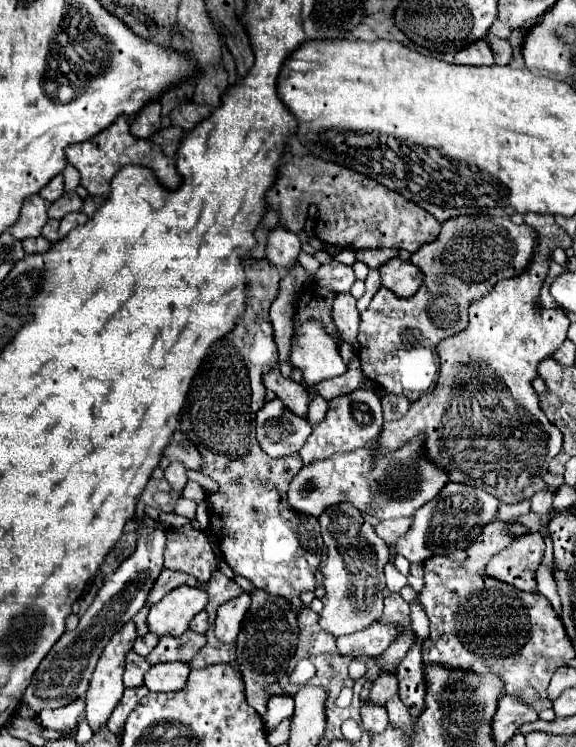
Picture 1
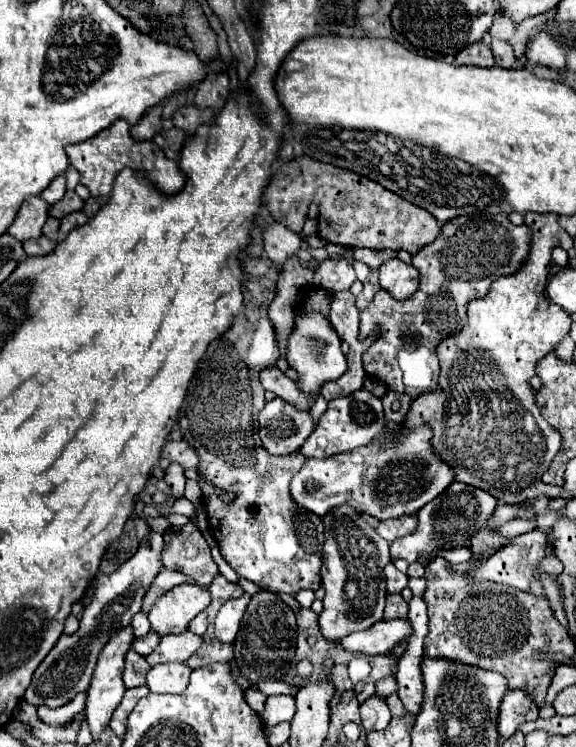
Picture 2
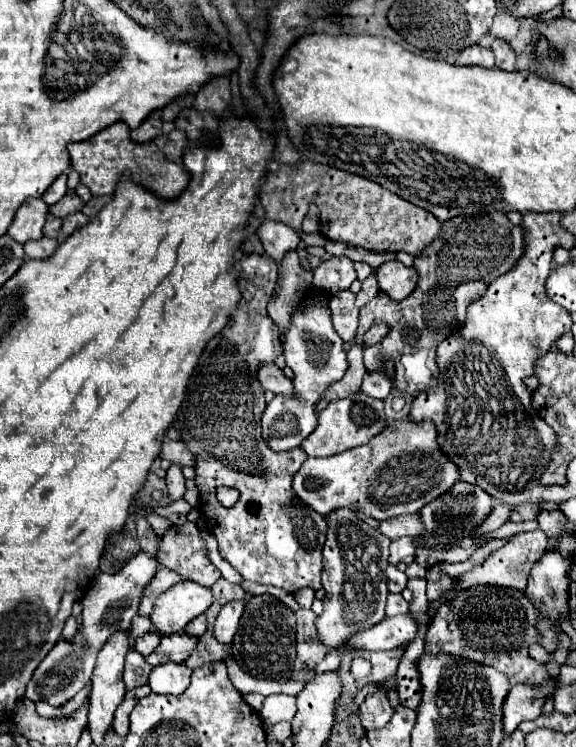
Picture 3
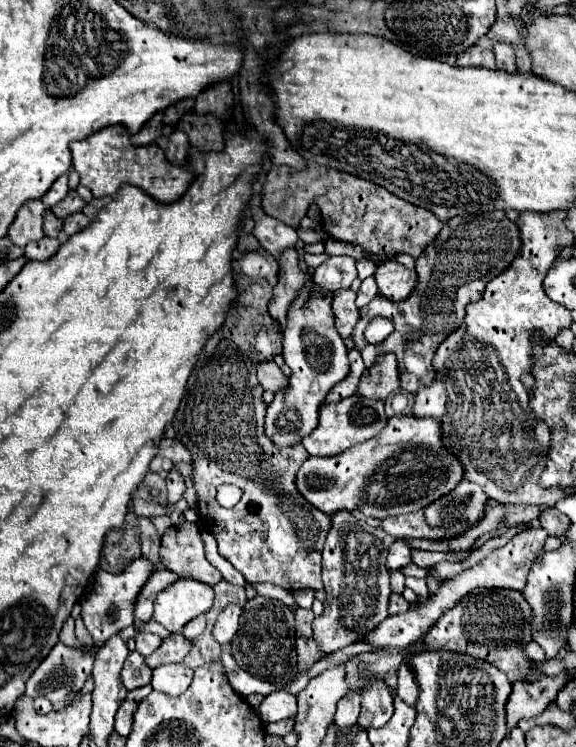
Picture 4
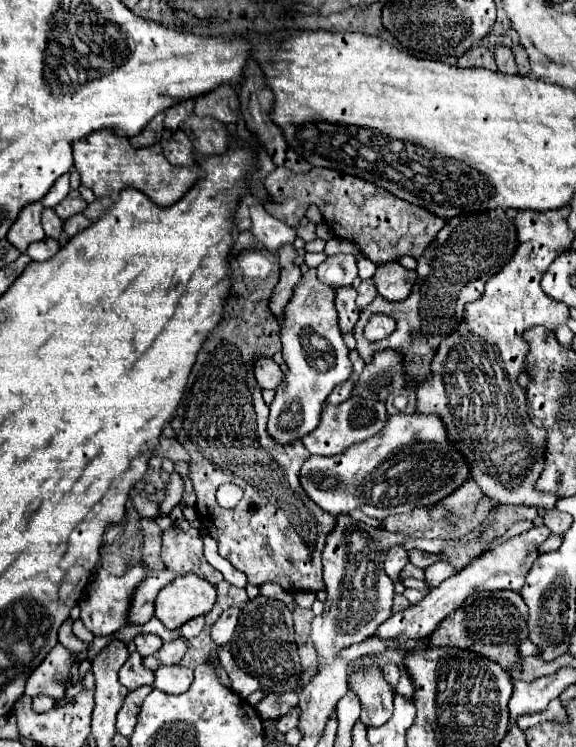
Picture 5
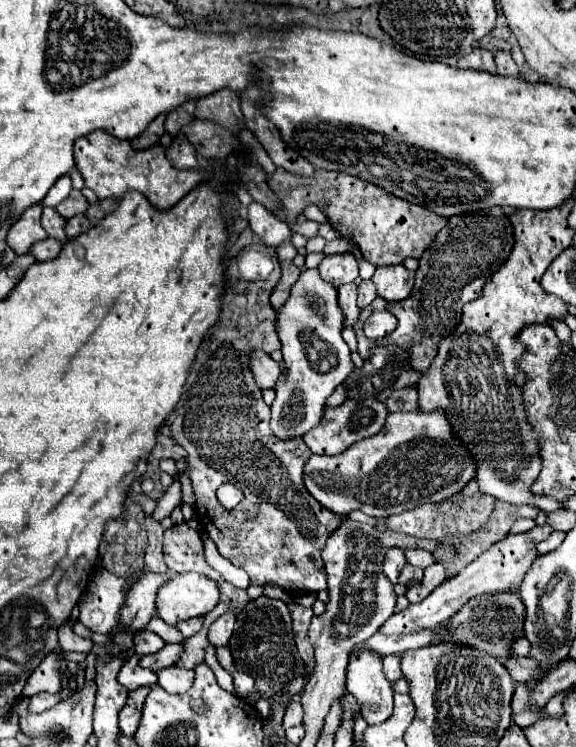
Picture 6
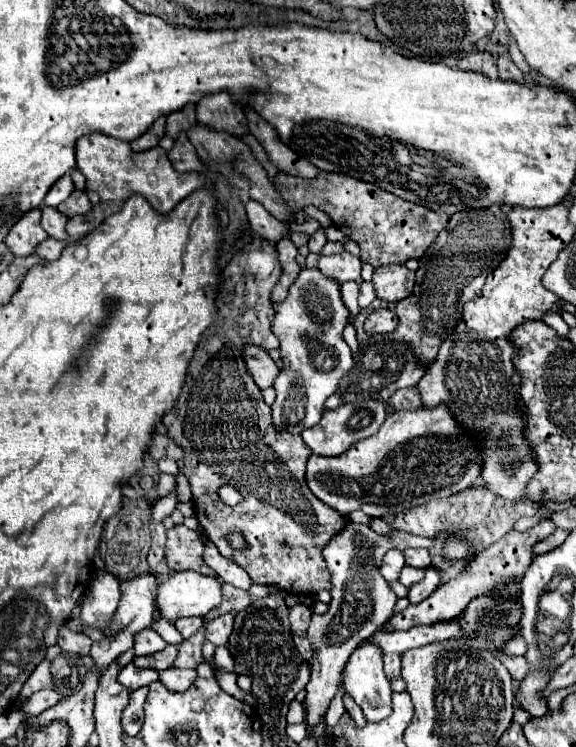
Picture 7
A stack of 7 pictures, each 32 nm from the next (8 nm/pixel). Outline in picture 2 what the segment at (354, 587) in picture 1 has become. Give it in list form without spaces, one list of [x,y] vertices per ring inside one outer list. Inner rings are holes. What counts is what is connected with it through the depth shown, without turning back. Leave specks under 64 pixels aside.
[[[338,506],[322,516],[324,522],[324,552],[322,552],[322,586],[326,588],[324,610],[318,616],[320,632],[330,640],[340,640],[356,630],[366,630],[374,622],[382,620],[386,600],[384,566],[390,562],[388,542],[376,534],[376,530],[362,520],[352,506]],[[348,544],[356,544],[348,550]],[[352,584],[352,588],[350,588]]]

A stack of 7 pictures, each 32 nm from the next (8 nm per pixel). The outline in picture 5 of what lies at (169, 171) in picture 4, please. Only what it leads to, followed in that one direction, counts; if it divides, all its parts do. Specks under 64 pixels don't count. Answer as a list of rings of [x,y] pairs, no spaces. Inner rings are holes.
[[[96,130],[88,138],[76,140],[72,144],[72,150],[74,168],[80,172],[82,186],[90,188],[96,198],[112,196],[130,186],[142,190],[158,206],[170,206],[180,200],[200,176],[196,168],[190,170],[184,166],[170,166],[158,144],[154,144],[152,148],[134,148],[126,136],[118,136],[114,130]]]

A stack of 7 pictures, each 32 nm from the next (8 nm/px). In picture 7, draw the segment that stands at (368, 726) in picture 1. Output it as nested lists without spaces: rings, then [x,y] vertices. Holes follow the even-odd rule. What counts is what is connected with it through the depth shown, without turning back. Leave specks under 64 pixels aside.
[[[366,642],[352,652],[344,670],[344,688],[346,688],[346,694],[350,694],[354,702],[362,708],[364,718],[368,722],[382,722],[390,716],[392,688],[390,688],[390,680],[382,672],[382,652],[376,646]]]

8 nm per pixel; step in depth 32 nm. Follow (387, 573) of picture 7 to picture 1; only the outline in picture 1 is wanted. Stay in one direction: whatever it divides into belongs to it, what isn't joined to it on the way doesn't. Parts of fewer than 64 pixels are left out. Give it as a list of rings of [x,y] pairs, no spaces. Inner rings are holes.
[[[450,482],[430,502],[414,512],[410,530],[402,538],[398,538],[392,554],[402,554],[410,562],[424,562],[430,556],[450,556],[456,550],[468,550],[474,538],[482,534],[484,526],[488,526],[496,518],[498,504],[500,502],[492,494],[480,488]]]

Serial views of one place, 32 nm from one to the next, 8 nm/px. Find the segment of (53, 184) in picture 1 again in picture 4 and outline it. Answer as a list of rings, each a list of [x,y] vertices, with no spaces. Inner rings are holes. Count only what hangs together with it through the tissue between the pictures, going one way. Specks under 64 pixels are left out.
[[[62,174],[62,176],[50,186],[50,190],[42,196],[42,202],[44,202],[48,208],[52,208],[54,204],[58,204],[58,202],[66,196],[66,192],[68,192],[68,174]]]

